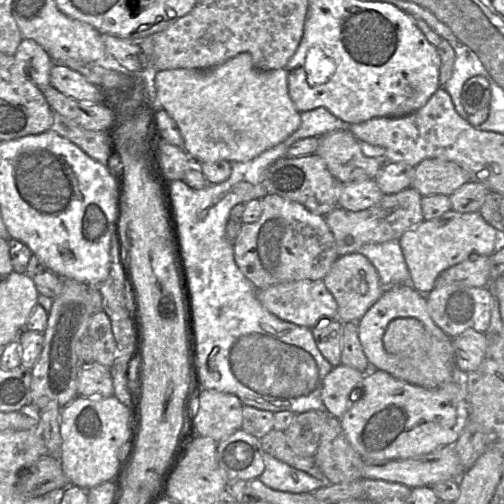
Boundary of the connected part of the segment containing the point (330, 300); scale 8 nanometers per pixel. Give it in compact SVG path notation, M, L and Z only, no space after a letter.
M300 280L281 283L258 290L258 299L272 314L282 320L292 322L299 326L313 328L318 323L335 319L338 306L333 295L326 288L323 280Z

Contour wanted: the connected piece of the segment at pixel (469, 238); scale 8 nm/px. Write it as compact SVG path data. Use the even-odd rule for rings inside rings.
M453 209L438 218L422 221L406 230L399 243L410 272L410 284L427 295L438 276L446 269L468 259L471 255L491 256L500 246L500 233L481 216L480 212L460 213Z

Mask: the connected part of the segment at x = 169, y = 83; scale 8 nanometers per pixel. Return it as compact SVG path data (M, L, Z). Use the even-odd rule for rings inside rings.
M247 53L207 70L179 68L155 72L155 102L177 124L184 141L183 149L196 163L250 161L285 141L301 125L301 113L288 94L286 70L259 70Z

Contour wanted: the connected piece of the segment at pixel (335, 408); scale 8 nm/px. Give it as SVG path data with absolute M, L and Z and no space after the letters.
M343 364L333 367L325 377L321 391L321 399L326 407L326 411L330 415L340 419L349 410L353 402L360 401L355 401L353 395L357 393L357 387L364 378L365 374L355 368Z

